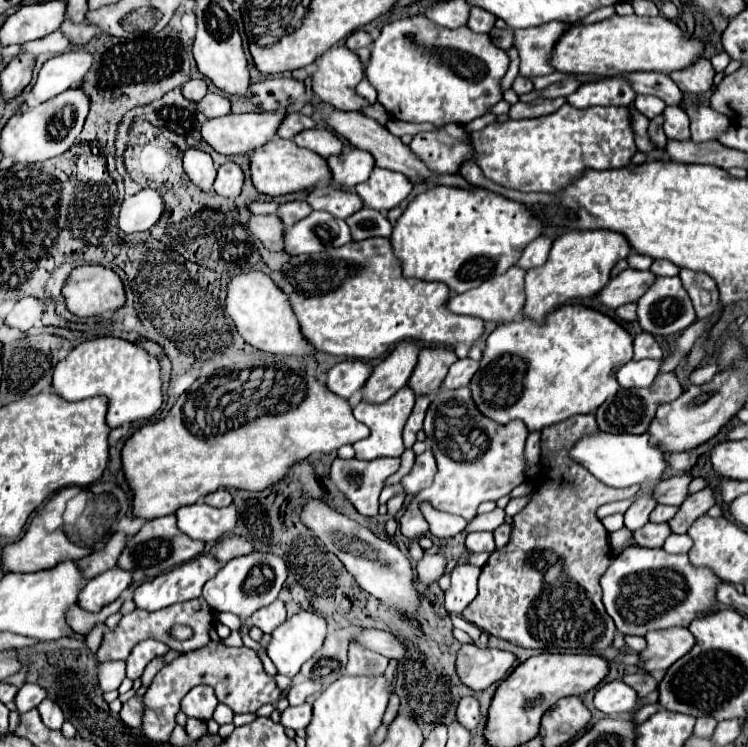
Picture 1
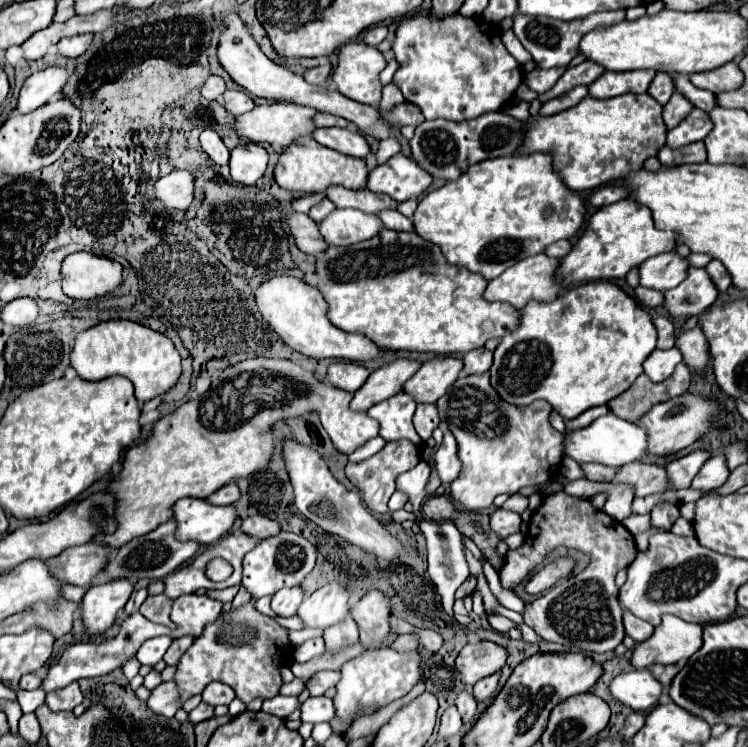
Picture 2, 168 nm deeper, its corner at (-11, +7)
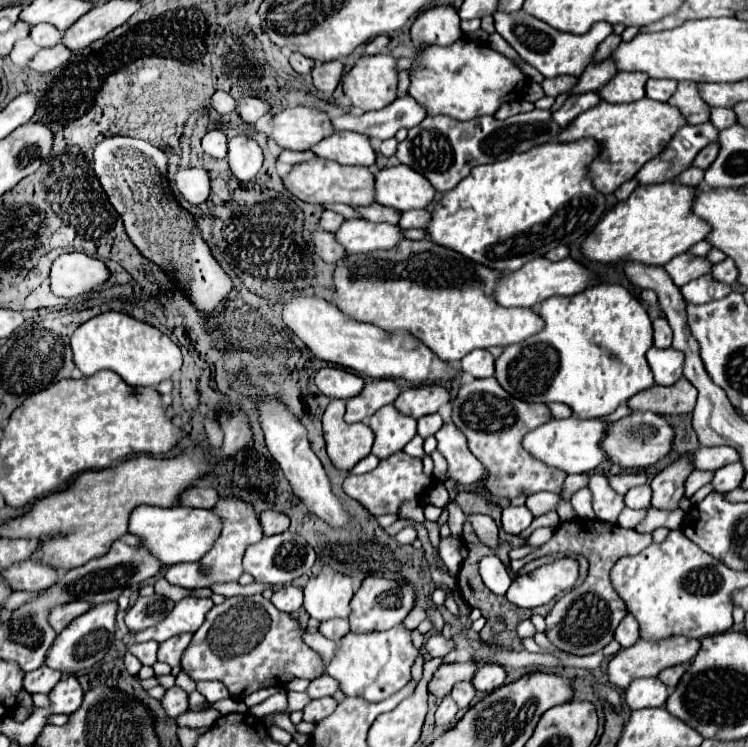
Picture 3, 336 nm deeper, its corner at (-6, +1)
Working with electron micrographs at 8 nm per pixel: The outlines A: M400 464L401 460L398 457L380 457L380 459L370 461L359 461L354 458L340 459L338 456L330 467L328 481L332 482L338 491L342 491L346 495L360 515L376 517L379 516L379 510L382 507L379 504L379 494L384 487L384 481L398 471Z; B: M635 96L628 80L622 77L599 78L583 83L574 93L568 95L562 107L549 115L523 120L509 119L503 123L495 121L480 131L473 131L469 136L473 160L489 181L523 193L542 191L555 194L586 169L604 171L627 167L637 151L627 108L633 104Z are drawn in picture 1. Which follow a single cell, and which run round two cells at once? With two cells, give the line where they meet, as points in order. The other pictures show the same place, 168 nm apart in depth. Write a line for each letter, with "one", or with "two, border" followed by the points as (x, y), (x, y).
A: one
B: two, border (566, 102), (577, 108), (593, 105), (624, 105), (626, 107)

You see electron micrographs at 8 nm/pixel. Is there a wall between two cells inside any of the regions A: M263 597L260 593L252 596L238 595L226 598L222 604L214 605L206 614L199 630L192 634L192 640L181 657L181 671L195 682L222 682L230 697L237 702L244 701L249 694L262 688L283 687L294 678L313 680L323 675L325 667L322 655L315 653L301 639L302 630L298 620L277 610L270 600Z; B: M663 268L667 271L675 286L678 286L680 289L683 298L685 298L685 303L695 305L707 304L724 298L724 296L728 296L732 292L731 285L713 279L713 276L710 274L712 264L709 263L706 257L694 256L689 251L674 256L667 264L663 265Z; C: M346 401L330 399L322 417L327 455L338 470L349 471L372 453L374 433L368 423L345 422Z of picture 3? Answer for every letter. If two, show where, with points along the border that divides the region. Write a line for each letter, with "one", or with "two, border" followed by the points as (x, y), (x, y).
A: one
B: two, border (709, 273), (703, 273), (695, 277), (680, 289)
C: one

